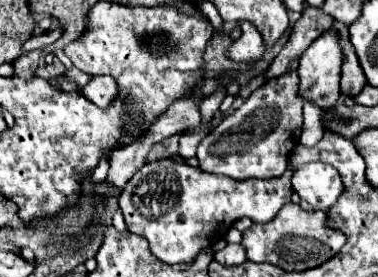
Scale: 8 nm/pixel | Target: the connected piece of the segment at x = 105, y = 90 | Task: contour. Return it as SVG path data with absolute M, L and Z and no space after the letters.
M95 76L83 88L83 96L99 108L109 108L117 98L117 82L111 76Z

